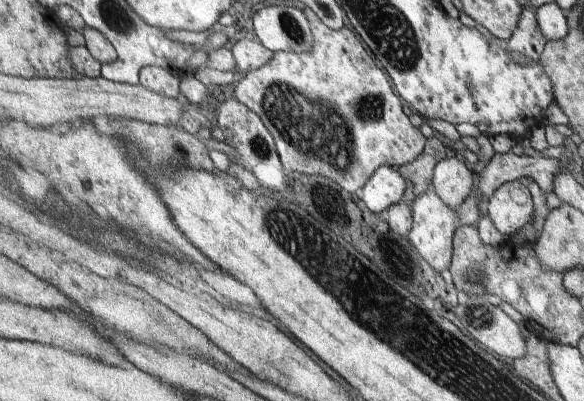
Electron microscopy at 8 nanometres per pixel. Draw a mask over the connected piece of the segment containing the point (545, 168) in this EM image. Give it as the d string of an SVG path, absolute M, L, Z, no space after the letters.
M510 151L507 154L494 153L480 174L476 190L485 202L503 183L530 177L540 192L546 195L553 192L554 178L564 172L565 167L559 159L518 157Z

